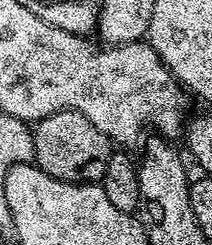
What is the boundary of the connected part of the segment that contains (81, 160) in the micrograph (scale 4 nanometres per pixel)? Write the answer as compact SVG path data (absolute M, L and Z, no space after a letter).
M73 109L46 115L46 119L35 122L32 129L34 163L54 179L79 185L103 182L106 163L110 163L113 152L114 142L102 135L102 131L98 131L98 127L94 127L86 115Z

